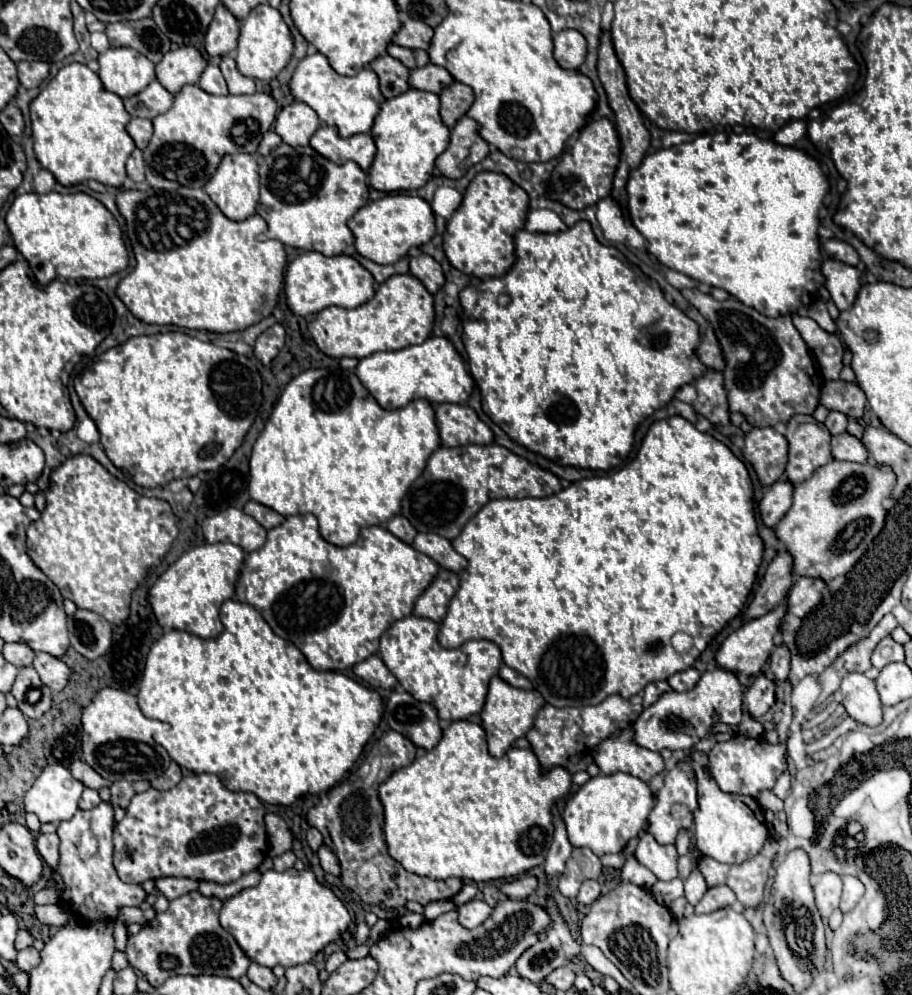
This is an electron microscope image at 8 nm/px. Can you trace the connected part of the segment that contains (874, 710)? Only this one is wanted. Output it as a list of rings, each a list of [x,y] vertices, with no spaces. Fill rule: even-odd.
[[[848,674],[840,686],[844,708],[858,724],[878,726],[882,722],[882,704],[874,686],[874,680],[864,674]]]

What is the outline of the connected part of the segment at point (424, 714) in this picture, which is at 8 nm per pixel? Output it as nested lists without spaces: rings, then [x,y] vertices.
[[[392,692],[384,706],[384,720],[394,732],[408,736],[416,748],[432,750],[442,736],[434,706],[416,702],[408,692]]]

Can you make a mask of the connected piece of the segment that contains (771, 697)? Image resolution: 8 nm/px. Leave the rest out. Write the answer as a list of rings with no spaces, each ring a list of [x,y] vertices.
[[[760,674],[744,694],[744,708],[754,716],[764,716],[776,702],[776,682]]]

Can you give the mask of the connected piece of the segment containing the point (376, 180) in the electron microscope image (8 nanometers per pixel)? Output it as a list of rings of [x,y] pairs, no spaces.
[[[410,88],[408,92],[404,92],[396,98],[386,100],[380,106],[380,112],[370,130],[370,136],[374,138],[374,144],[376,144],[376,156],[374,156],[374,162],[368,172],[368,182],[374,190],[380,190],[380,192],[416,190],[428,182],[428,178],[434,172],[434,160],[446,150],[448,136],[450,136],[450,130],[444,126],[440,114],[438,114],[438,108],[440,108],[440,100],[436,94],[414,90],[414,88]]]

